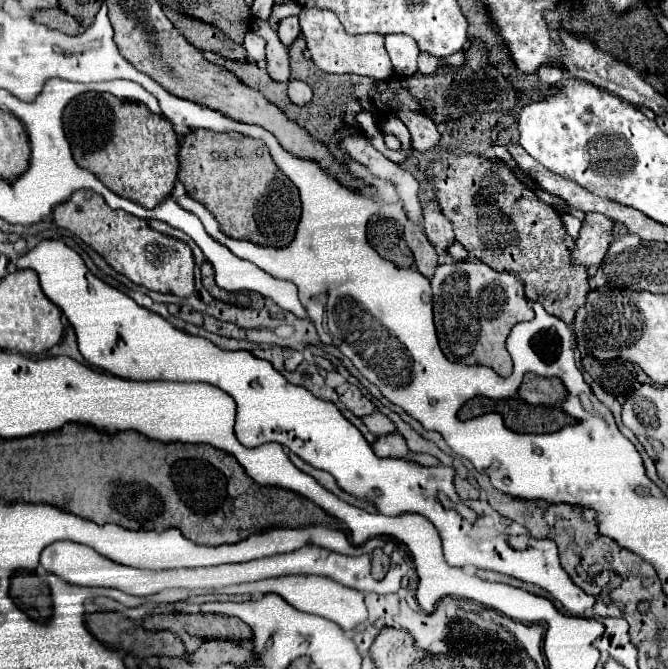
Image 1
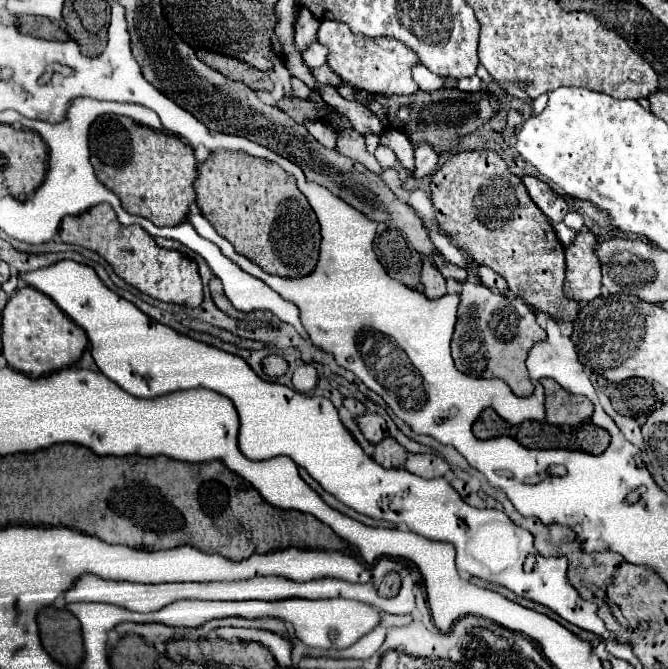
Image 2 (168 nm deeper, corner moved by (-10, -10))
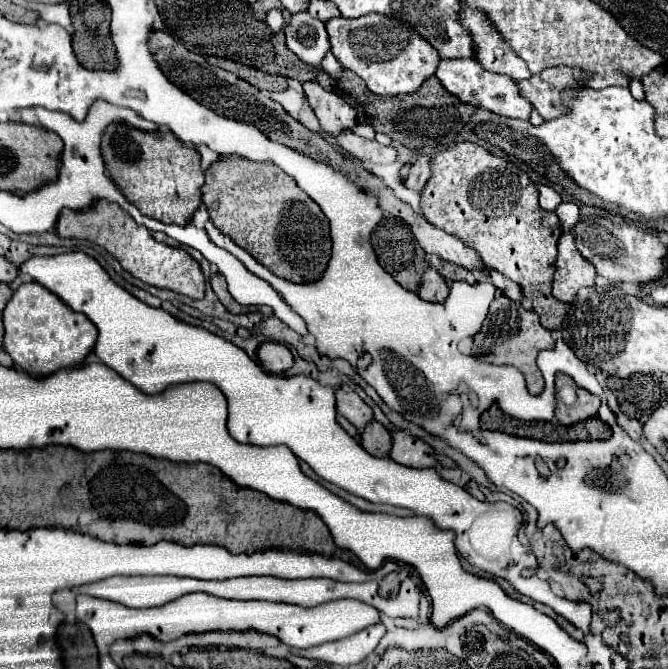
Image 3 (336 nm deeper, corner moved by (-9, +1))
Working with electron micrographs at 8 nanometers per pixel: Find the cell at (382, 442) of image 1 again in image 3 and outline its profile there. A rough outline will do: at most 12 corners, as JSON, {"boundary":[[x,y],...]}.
{"boundary":[[370,421],[360,445],[374,457],[386,457],[392,435],[382,423]]}

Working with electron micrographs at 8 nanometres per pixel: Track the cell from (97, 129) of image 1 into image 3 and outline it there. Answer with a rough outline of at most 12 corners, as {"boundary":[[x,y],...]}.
{"boundary":[[116,123],[102,157],[144,215],[186,225],[200,153],[174,133]]}

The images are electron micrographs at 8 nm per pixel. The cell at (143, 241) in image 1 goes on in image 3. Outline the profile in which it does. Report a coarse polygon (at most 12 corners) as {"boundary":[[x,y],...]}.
{"boundary":[[122,207],[64,209],[56,231],[98,243],[148,285],[202,299],[184,249],[154,241]]}

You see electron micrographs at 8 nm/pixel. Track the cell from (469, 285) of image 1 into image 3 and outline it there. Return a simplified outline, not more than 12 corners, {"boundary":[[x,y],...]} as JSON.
{"boundary":[[498,297],[474,355],[494,365],[514,365],[528,391],[540,395],[536,365],[554,349],[550,331],[534,311]]}

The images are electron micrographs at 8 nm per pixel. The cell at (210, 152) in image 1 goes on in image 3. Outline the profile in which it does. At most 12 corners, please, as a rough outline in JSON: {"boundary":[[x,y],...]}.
{"boundary":[[218,159],[210,221],[274,275],[330,261],[320,207],[274,163]]}

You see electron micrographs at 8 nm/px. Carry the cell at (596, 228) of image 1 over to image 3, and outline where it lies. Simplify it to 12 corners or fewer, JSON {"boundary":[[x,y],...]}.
{"boundary":[[564,233],[552,295],[572,303],[580,287],[594,285],[596,269]]}

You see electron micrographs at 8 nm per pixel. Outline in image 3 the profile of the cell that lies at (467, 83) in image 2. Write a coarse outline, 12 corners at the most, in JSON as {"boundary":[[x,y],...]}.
{"boundary":[[444,59],[436,77],[462,103],[530,119],[508,75]]}

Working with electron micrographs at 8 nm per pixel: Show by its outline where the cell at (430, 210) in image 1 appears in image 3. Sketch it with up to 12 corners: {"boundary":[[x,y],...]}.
{"boundary":[[430,255],[432,265],[446,281],[476,283],[476,277],[458,265]]}

